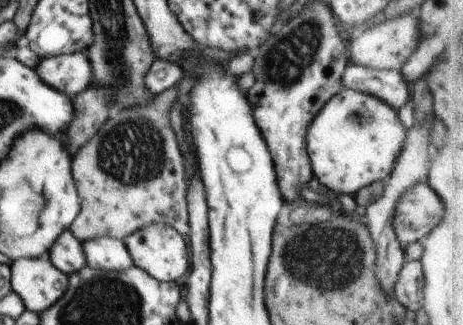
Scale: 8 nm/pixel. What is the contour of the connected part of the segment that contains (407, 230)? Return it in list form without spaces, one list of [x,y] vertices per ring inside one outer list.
[[[425,180],[405,190],[393,215],[393,229],[402,247],[415,251],[420,239],[438,224],[443,213],[443,202]]]

